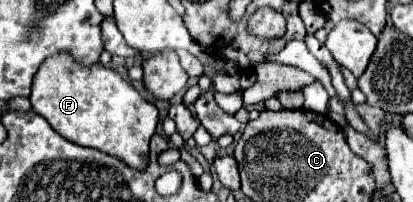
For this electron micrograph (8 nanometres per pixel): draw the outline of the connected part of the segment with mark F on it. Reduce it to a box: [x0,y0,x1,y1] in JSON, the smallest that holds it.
[30,54,158,170]

